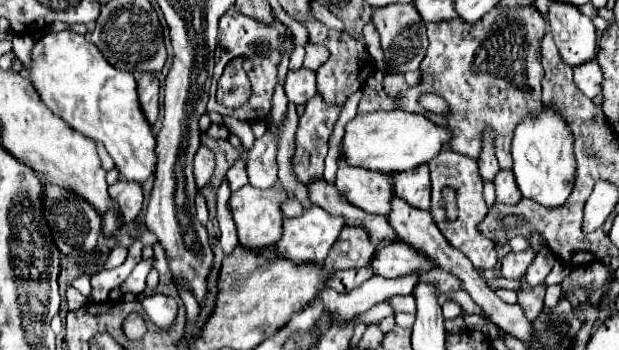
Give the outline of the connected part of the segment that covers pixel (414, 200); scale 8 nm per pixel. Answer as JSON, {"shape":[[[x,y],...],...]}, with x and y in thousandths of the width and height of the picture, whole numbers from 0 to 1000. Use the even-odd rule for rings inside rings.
{"shape":[[[677,477],[670,500],[635,494],[635,523],[638,523],[641,557],[651,563],[661,586],[677,591],[677,597],[693,597],[696,523],[693,523],[690,477]]]}

